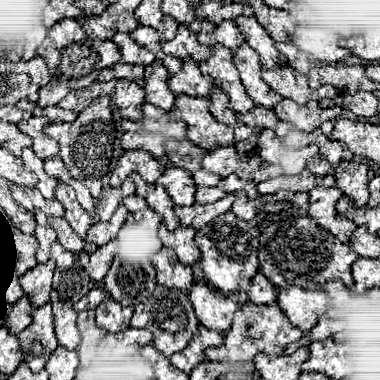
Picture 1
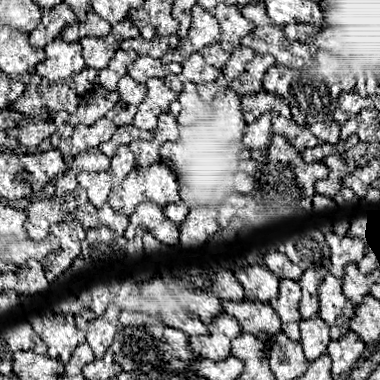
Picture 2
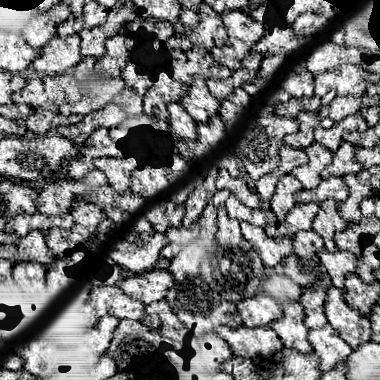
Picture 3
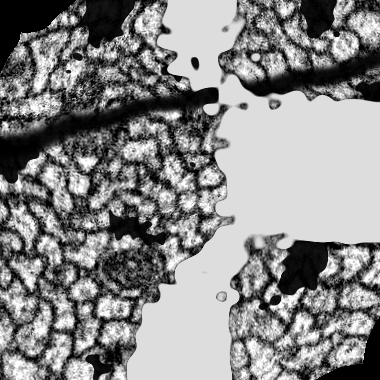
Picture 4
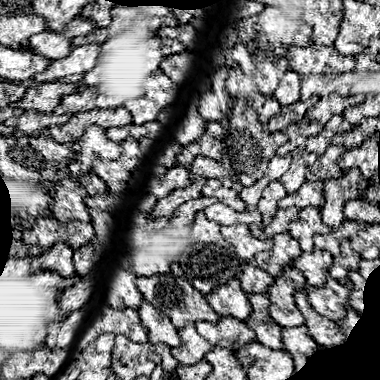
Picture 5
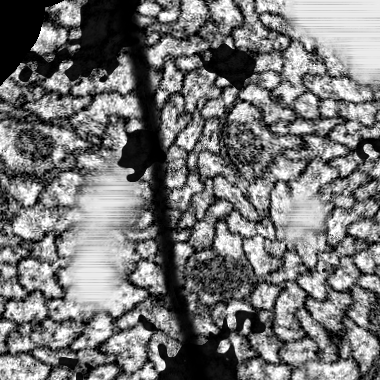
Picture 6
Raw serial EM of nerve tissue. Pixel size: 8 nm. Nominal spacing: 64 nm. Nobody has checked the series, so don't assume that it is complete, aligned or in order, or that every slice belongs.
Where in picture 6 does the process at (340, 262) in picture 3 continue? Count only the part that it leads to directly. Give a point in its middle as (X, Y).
(313, 284)

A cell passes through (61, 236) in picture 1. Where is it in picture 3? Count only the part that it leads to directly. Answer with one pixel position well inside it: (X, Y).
(300, 219)

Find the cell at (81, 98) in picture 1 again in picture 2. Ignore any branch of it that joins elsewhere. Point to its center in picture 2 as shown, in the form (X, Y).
(300, 139)

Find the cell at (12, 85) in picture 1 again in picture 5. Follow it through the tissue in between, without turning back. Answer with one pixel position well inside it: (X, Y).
(342, 84)

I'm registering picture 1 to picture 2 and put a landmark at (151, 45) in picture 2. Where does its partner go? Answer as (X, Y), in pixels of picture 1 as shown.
(223, 11)

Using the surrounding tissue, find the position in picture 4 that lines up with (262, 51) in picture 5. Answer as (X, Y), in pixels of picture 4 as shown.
(86, 93)

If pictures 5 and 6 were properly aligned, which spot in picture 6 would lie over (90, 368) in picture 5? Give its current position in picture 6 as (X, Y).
(128, 350)

